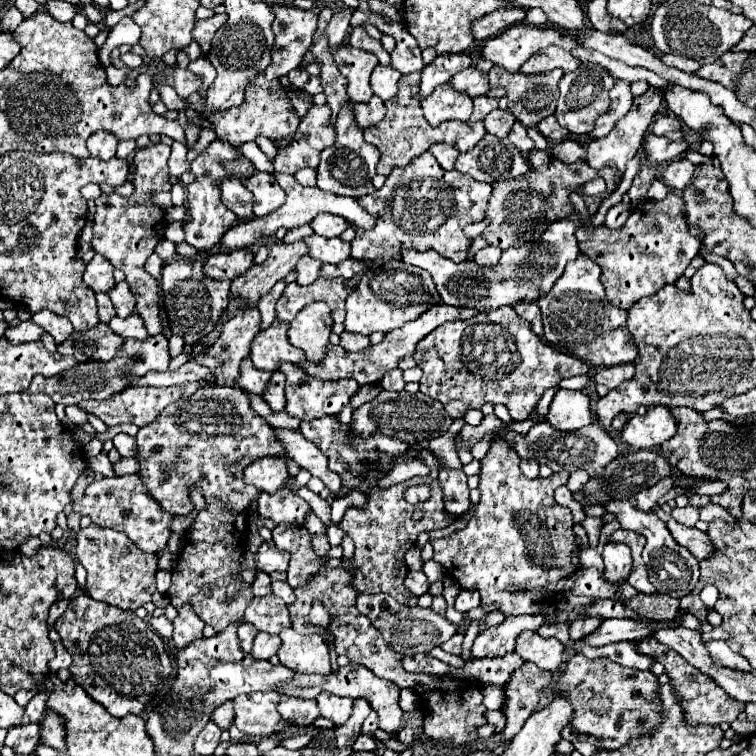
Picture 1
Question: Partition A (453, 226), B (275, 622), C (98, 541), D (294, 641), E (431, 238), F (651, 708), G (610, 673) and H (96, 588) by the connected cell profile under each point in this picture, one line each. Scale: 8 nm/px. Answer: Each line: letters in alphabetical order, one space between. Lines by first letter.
A E
B
C H
D
F G

